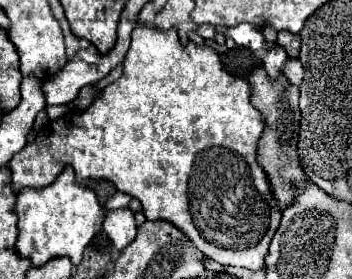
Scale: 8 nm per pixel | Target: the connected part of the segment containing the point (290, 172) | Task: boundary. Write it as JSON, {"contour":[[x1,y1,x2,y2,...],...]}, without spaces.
{"contour":[[261,65,247,77,247,81,251,85,251,105,261,111,265,121,265,129,257,141,257,161,269,179,271,195,277,199,277,205,283,211,287,205,293,203,297,185,301,185,303,181,309,181,309,177,303,173,303,167,297,155,299,87,291,85,287,77,283,77,283,73,275,81,271,81]]}

